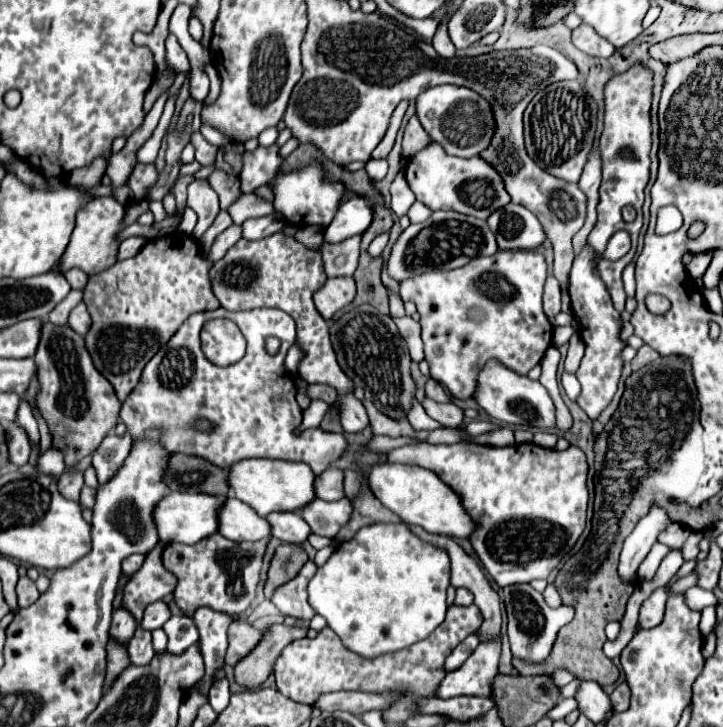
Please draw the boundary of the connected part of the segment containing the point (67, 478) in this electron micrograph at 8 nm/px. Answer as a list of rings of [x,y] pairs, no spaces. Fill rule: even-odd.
[[[75,472],[75,474],[63,474],[57,482],[59,486],[59,492],[63,498],[71,500],[71,502],[79,502],[79,494],[81,494],[81,488],[83,488],[83,474],[81,472]]]

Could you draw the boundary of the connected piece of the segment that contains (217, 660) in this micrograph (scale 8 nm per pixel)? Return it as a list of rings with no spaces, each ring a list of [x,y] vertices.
[[[199,608],[191,618],[199,630],[199,650],[203,652],[205,662],[205,676],[199,680],[199,684],[195,684],[195,688],[207,696],[217,670],[225,666],[223,658],[227,650],[227,628],[231,624],[231,616],[211,608]]]

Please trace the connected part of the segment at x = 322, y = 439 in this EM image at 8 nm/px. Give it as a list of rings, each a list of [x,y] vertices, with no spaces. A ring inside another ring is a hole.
[[[217,308],[213,312],[193,314],[169,344],[147,362],[139,384],[123,402],[121,420],[133,440],[141,440],[151,428],[159,428],[163,432],[159,440],[163,448],[169,452],[201,456],[219,468],[229,468],[245,458],[275,458],[307,462],[315,474],[321,474],[341,456],[347,442],[341,434],[325,432],[321,428],[309,428],[301,436],[293,434],[303,420],[303,410],[295,400],[295,382],[285,370],[285,356],[291,344],[295,344],[295,320],[275,308],[255,308],[247,312],[227,312],[225,308]],[[211,318],[233,320],[243,332],[247,354],[237,364],[219,368],[203,356],[199,332],[205,320]],[[269,336],[281,340],[277,356],[265,352],[265,338]],[[197,420],[207,420],[213,428],[209,432],[191,428]]]

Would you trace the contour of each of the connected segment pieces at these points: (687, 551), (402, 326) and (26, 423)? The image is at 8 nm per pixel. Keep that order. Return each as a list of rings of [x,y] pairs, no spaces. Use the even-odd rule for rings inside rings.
[[[691,532],[691,534],[689,534],[689,538],[685,540],[685,544],[683,544],[683,548],[681,548],[685,560],[695,560],[695,558],[697,558],[701,538],[703,538],[703,532]]]
[[[403,316],[403,318],[395,318],[395,324],[397,324],[403,340],[409,346],[411,360],[421,362],[423,360],[423,342],[421,342],[421,326],[419,326],[419,322],[415,322],[409,316]]]
[[[22,400],[17,412],[17,420],[27,430],[31,444],[40,444],[40,433],[38,423],[34,418],[30,406],[25,400]]]

